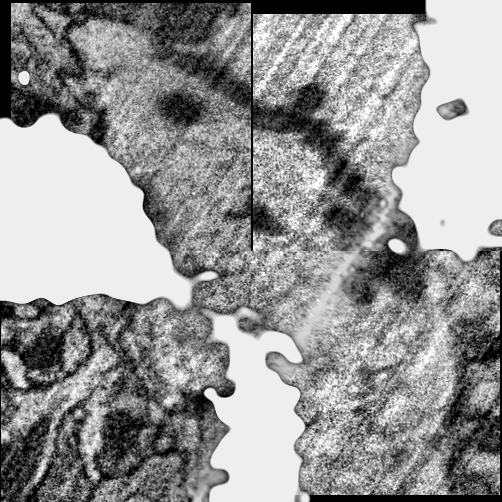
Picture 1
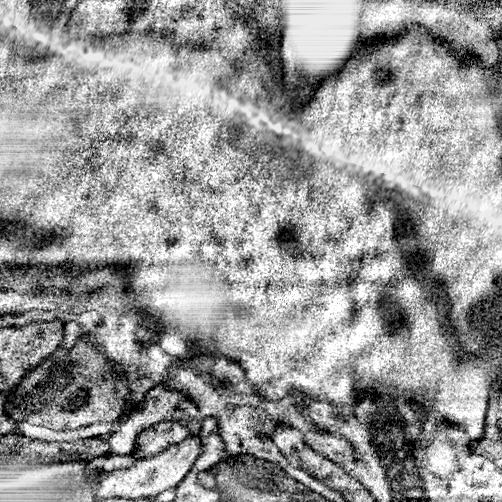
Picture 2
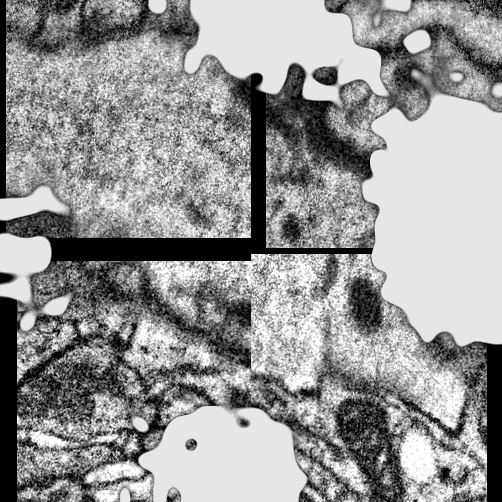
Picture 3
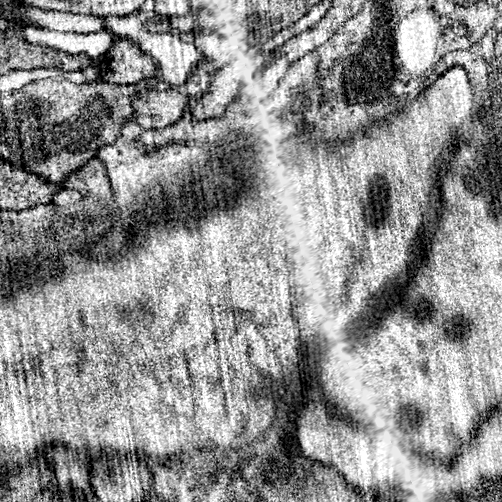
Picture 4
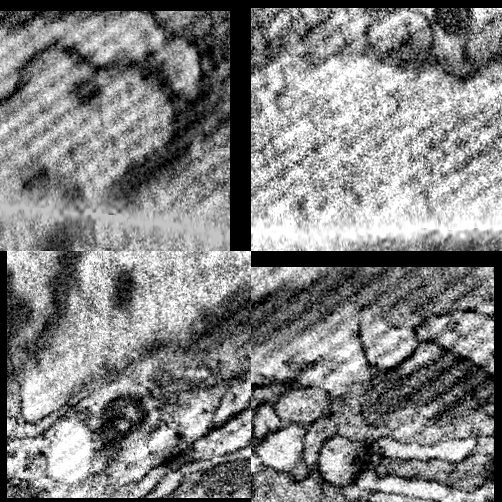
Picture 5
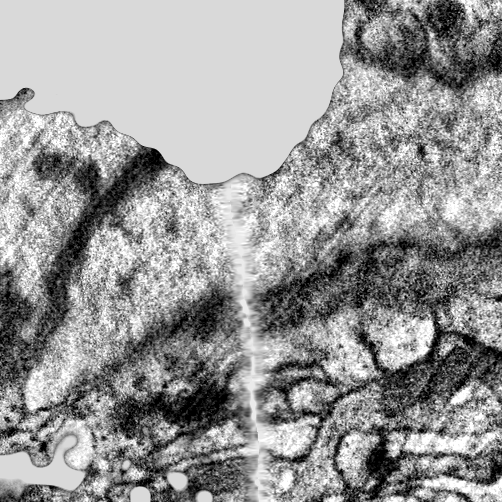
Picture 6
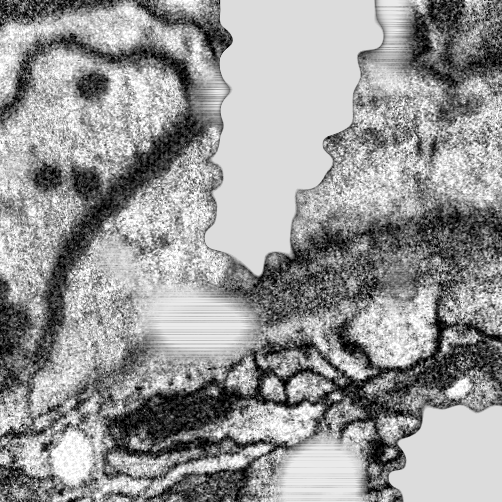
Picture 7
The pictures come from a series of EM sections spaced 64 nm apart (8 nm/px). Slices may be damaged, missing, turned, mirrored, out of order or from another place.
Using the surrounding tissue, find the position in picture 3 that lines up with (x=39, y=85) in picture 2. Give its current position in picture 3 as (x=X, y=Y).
(x=36, y=68)

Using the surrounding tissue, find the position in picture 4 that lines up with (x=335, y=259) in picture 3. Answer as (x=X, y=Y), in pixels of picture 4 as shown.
(x=351, y=246)

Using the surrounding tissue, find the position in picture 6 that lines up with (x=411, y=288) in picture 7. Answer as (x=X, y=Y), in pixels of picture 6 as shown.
(x=411, y=296)

